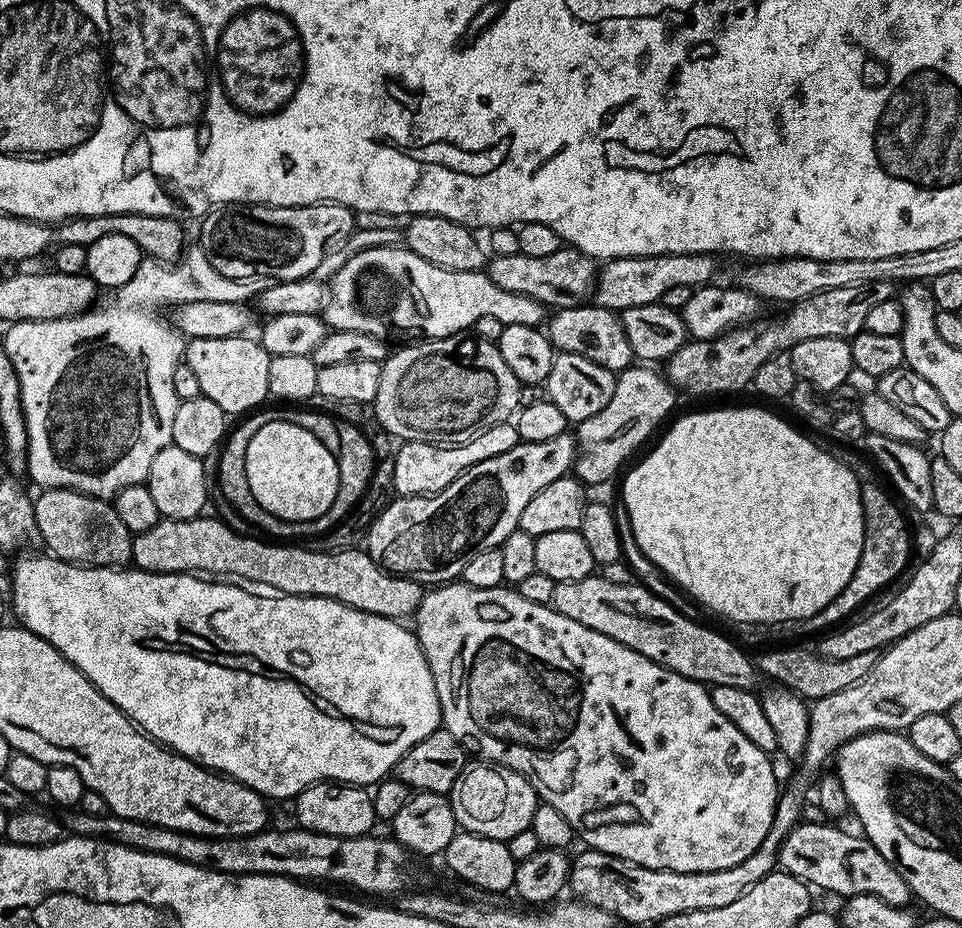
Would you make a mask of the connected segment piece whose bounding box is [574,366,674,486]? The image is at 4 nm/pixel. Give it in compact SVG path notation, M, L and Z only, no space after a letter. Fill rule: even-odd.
M655 367L625 368L616 376L616 389L610 402L598 414L575 425L574 475L581 484L591 486L606 483L620 467L625 467L624 459L671 414L674 389L667 375L660 373L659 376L652 368Z

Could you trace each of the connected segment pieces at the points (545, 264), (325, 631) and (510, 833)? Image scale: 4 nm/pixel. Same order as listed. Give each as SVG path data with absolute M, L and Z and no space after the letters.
M561 246L547 258L526 258L526 254L506 254L492 256L487 261L488 277L502 290L510 290L510 294L526 294L540 304L553 309L578 307L593 295L598 275L597 261L585 252L571 246Z
M32 554L21 555L19 559L17 559L21 560L12 568L12 608L16 611L17 618L20 619L17 621L19 621L23 627L30 629L34 634L38 634L38 638L46 638L46 642L53 644L107 700L114 702L114 706L121 708L122 711L127 714L129 720L131 720L140 731L145 732L147 736L151 736L157 744L162 744L165 748L177 752L180 756L185 756L187 760L193 760L196 764L203 766L203 768L210 768L213 772L219 772L221 776L229 776L231 780L242 782L265 798L271 798L273 801L275 801L274 799L284 800L287 796L289 796L289 798L295 798L300 795L303 788L308 788L312 784L319 784L321 782L375 786L395 769L396 763L402 758L402 754L406 754L406 750L410 750L415 744L422 742L422 738L434 734L436 729L441 727L440 703L438 702L438 694L434 686L434 674L430 674L430 666L426 662L422 646L416 641L415 631L413 631L411 627L403 628L403 623L401 623L400 620L391 620L385 616L363 612L362 610L351 608L342 602L331 600L325 596L289 596L287 594L264 594L268 596L255 596L254 593L247 592L247 590L252 590L241 586L239 583L217 582L212 578L201 578L199 575L186 572L143 572L140 568L135 566L93 568L82 564L70 564L67 560L57 560L56 557L51 554L43 554L44 556L28 555Z
M472 763L465 767L450 793L457 825L465 832L505 842L531 828L538 797L529 780L501 764Z

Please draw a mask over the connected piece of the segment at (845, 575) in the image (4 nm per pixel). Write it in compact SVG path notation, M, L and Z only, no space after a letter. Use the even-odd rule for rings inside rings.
M712 408L709 412L692 412L682 417L653 446L652 453L641 464L627 469L628 477L624 480L624 508L628 511L628 524L645 558L657 564L674 583L681 584L698 603L705 604L710 611L736 624L773 624L817 616L826 605L834 602L834 598L838 598L838 594L842 594L858 566L864 545L864 515L860 497L861 481L856 480L855 474L842 461L835 460L826 449L819 448L811 440L811 435L808 436L803 436L782 417L764 408Z

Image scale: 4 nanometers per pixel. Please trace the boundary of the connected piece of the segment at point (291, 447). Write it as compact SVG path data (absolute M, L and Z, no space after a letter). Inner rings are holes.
M283 418L262 426L250 438L244 473L257 502L282 522L318 518L330 510L338 494L335 451L320 442L310 430Z

